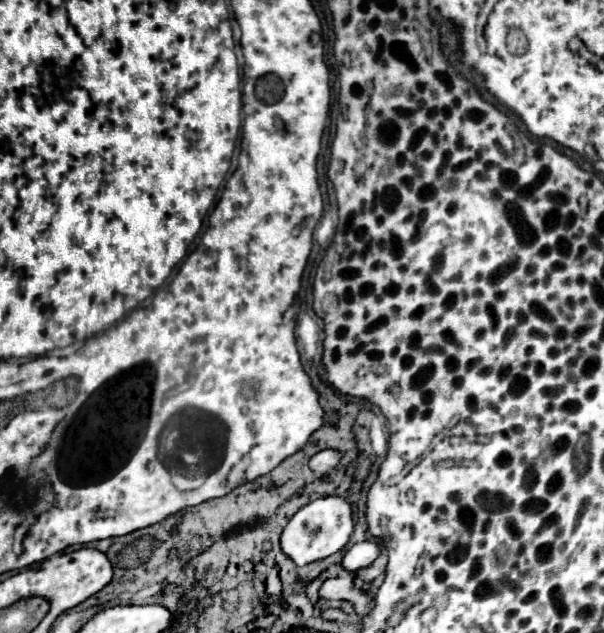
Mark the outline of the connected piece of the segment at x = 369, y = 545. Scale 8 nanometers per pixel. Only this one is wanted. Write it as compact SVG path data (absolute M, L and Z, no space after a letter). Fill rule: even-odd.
M364 540L364 542L358 542L354 544L346 554L344 554L344 560L342 560L342 566L350 572L356 572L360 568L366 568L370 566L380 554L380 546L376 540Z

